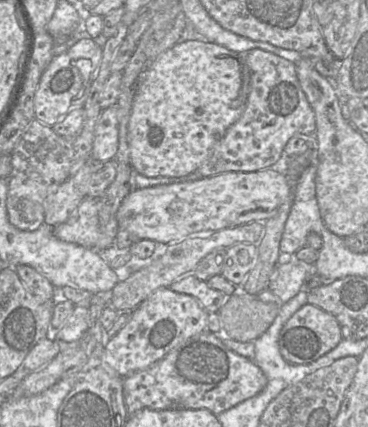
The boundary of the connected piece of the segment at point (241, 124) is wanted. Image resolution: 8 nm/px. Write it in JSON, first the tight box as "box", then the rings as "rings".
{"box":[196,48,315,177],"rings":[[[258,48],[243,51],[243,61],[250,72],[246,107],[196,170],[203,177],[224,172],[268,169],[281,158],[284,147],[292,136],[303,134],[314,137],[315,115],[298,81],[296,65]]]}

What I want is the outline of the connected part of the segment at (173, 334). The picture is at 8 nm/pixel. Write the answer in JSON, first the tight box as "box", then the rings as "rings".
{"box":[104,287,207,377],"rings":[[[160,287],[131,312],[130,320],[104,347],[104,362],[120,377],[143,370],[163,358],[181,342],[206,331],[207,312],[196,298]]]}

